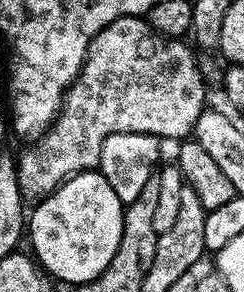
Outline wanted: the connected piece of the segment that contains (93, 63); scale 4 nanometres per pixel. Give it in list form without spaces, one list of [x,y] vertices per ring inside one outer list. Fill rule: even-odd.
[[[143,16],[114,19],[88,44],[84,65],[72,82],[60,113],[47,133],[39,138],[33,149],[25,151],[16,161],[16,178],[20,196],[25,202],[35,203],[50,196],[63,181],[74,175],[95,170],[100,163],[102,143],[115,133],[149,133],[161,139],[176,137],[184,139],[195,130],[196,123],[204,113],[204,77],[200,65],[192,54],[193,46],[180,39],[164,37],[150,28]]]

